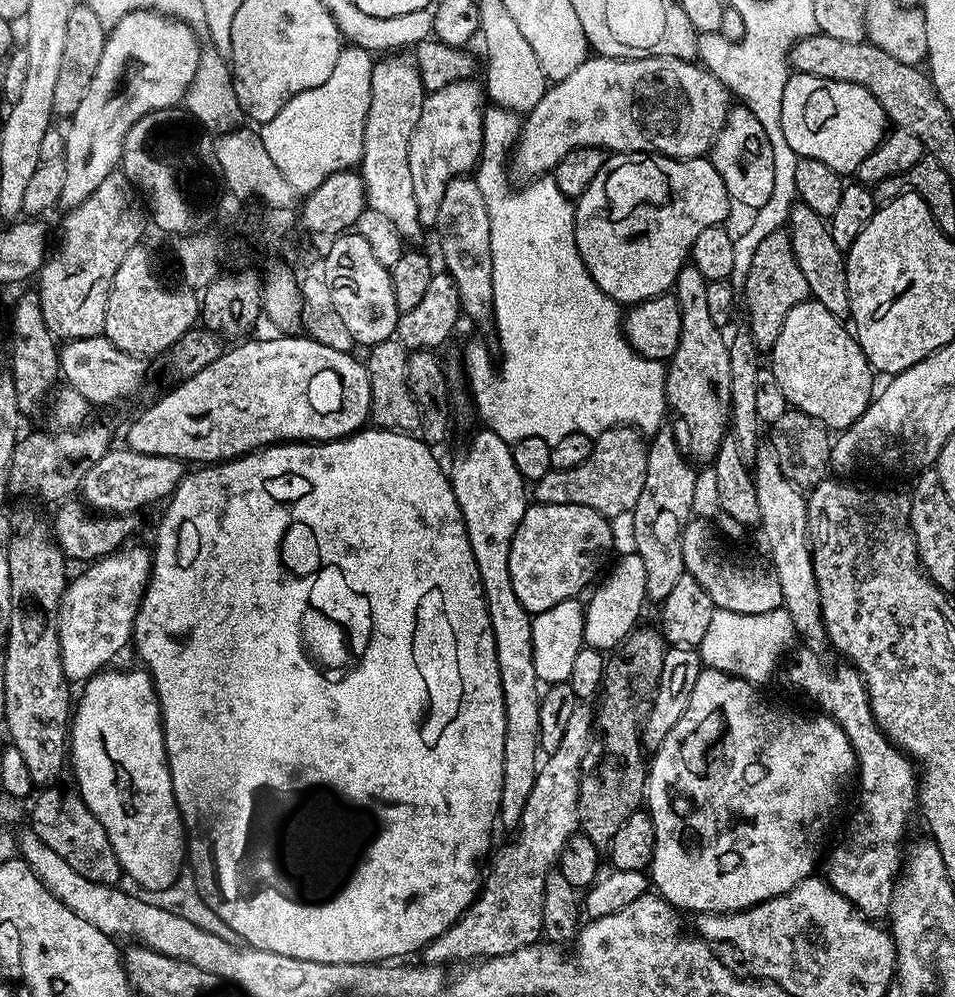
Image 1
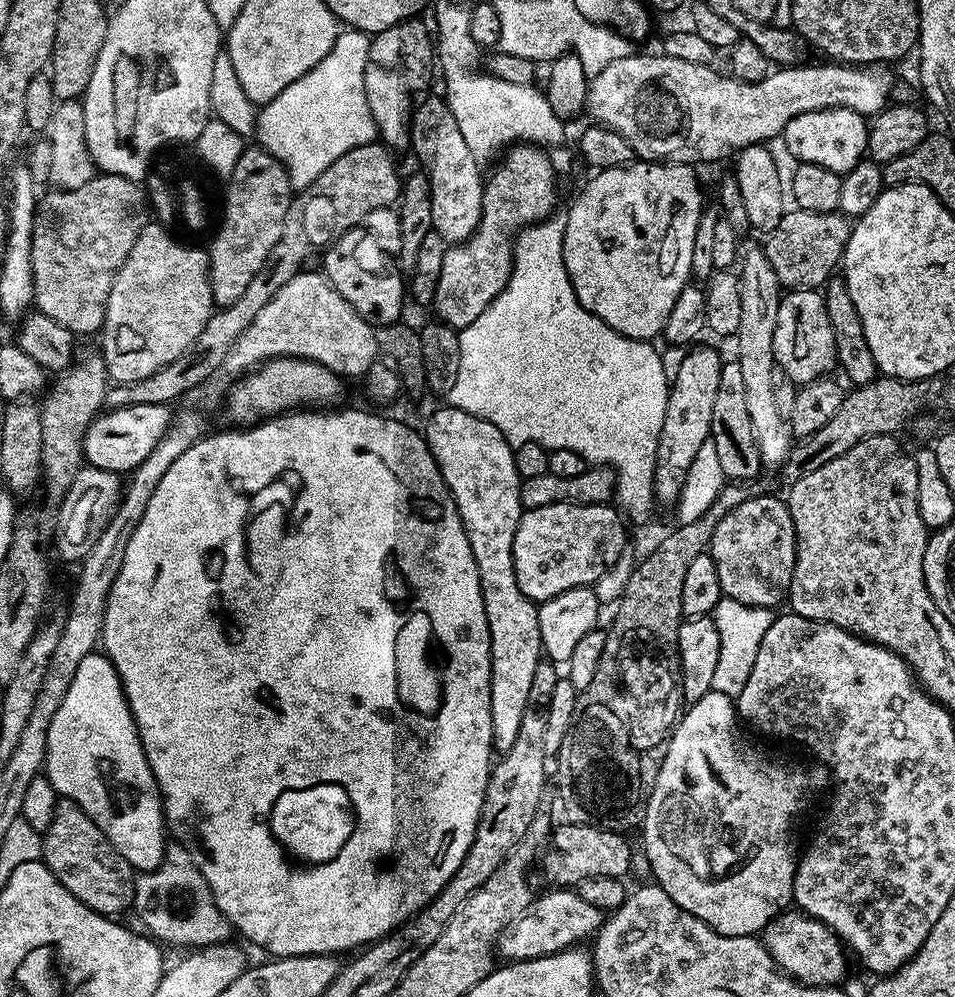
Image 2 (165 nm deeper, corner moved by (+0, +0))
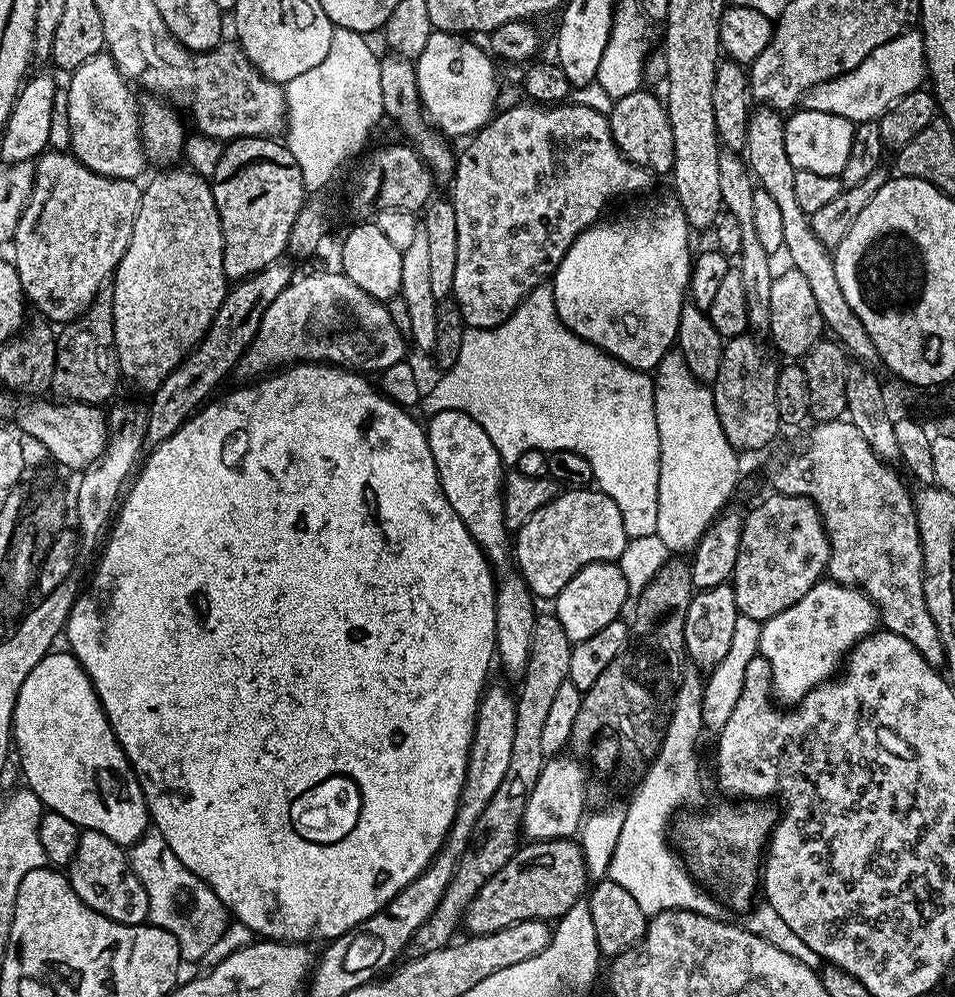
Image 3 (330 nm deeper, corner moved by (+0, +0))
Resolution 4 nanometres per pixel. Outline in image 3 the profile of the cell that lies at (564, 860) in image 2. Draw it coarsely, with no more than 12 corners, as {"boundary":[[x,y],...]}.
{"boundary":[[575,839],[534,840],[474,894],[485,936],[555,922],[589,884]]}

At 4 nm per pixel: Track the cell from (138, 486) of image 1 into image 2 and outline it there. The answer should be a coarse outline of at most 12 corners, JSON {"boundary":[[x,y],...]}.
{"boundary":[[80,469],[54,524],[64,560],[83,561],[120,505],[115,472]]}

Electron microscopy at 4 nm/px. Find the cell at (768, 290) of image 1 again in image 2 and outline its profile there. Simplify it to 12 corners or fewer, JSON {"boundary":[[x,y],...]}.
{"boundary":[[785,211],[762,247],[788,290],[820,290],[852,224],[839,211]]}

